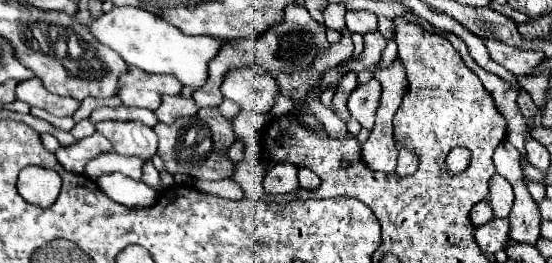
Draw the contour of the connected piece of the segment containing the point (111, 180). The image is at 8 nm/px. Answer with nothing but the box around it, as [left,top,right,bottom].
[97,173,157,207]

